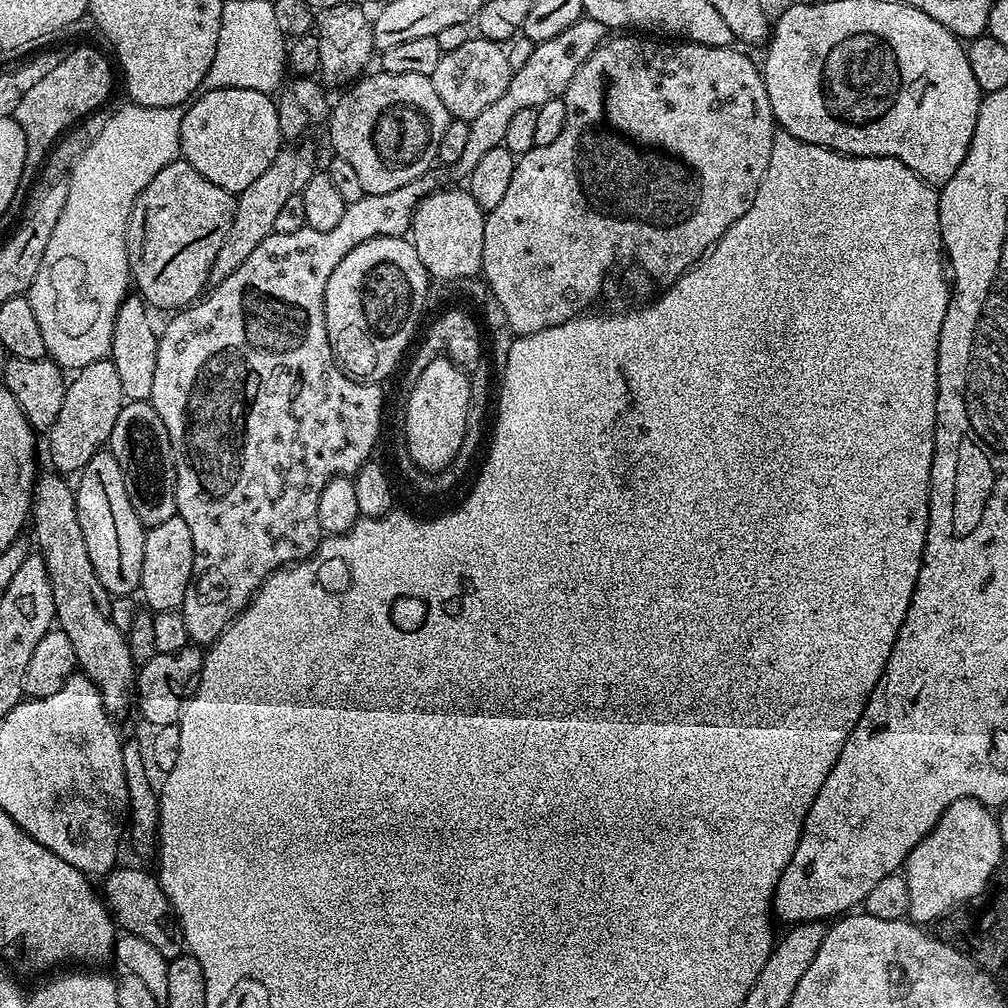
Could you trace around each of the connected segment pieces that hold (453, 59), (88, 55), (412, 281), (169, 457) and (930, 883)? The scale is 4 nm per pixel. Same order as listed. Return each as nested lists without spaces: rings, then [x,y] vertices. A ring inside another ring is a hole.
[[[470,38],[458,46],[458,50],[443,53],[432,71],[432,85],[442,98],[449,117],[471,122],[486,110],[497,98],[502,98],[506,86],[510,86],[513,69],[503,43],[483,38]]]
[[[76,48],[72,53],[61,55],[61,62],[50,74],[35,83],[23,95],[16,121],[26,134],[26,166],[25,177],[41,171],[48,158],[52,145],[68,131],[80,123],[86,116],[92,115],[101,107],[100,104],[112,92],[112,68],[108,60],[100,52],[92,48]]]
[[[379,236],[354,246],[334,274],[326,282],[324,295],[324,313],[326,314],[326,334],[330,338],[332,354],[336,363],[354,380],[365,382],[384,382],[384,379],[396,368],[396,363],[404,356],[416,327],[420,324],[420,315],[424,312],[424,299],[428,296],[430,277],[414,250],[411,239],[404,236]]]
[[[134,400],[125,403],[118,414],[118,422],[114,422],[107,447],[112,456],[118,458],[118,466],[122,466],[130,506],[134,506],[134,514],[138,514],[145,529],[158,526],[158,522],[166,522],[166,518],[176,515],[176,463],[170,434],[151,402]]]
[[[969,796],[958,798],[958,802],[951,804],[942,814],[942,818],[938,818],[930,834],[926,834],[926,838],[922,838],[918,846],[914,846],[914,850],[908,855],[907,864],[902,869],[902,875],[906,878],[906,886],[910,886],[907,919],[914,924],[927,926],[930,917],[936,916],[937,912],[945,909],[952,912],[959,904],[974,899],[987,886],[988,879],[994,874],[997,875],[1000,861],[1005,859],[1005,856],[1006,845],[999,834],[998,822],[993,809]]]

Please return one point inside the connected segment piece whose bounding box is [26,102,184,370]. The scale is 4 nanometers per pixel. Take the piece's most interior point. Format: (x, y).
(84, 277)

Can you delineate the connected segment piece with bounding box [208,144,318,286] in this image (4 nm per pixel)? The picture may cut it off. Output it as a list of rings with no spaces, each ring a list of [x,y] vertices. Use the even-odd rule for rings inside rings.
[[[300,144],[297,148],[281,147],[280,153],[266,166],[266,170],[259,178],[254,178],[246,190],[242,190],[236,196],[236,209],[234,210],[234,222],[230,222],[230,231],[226,233],[226,242],[222,242],[222,250],[218,250],[218,258],[214,258],[214,266],[210,266],[208,275],[209,285],[215,286],[226,282],[267,236],[274,232],[274,221],[281,206],[292,196],[298,196],[304,191],[306,182],[318,170],[316,164],[316,152],[308,144]]]

